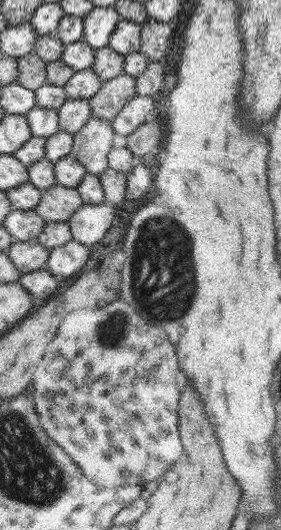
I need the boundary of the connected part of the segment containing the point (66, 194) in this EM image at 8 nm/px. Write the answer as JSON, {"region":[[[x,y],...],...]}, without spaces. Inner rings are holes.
{"region":[[[55,184],[42,190],[42,198],[34,210],[45,223],[67,223],[83,204],[75,188]]]}

